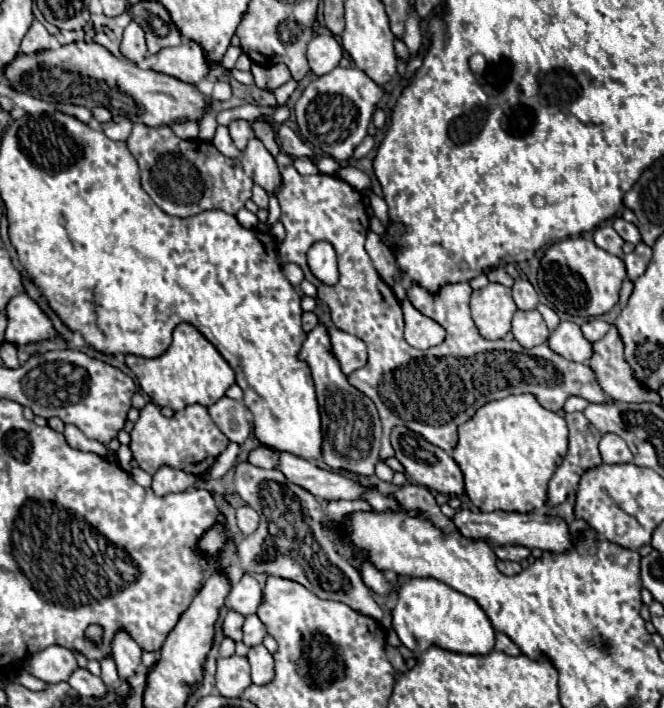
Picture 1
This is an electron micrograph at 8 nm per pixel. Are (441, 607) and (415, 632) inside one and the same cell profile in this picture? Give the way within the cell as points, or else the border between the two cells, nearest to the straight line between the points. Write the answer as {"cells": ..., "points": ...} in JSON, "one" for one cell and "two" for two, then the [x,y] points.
{"cells":"one","points":[[429,617]]}

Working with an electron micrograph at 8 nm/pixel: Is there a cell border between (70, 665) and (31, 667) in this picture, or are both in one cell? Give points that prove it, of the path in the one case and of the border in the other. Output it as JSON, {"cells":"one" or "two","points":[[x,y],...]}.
{"cells":"one","points":[[64,671]]}

